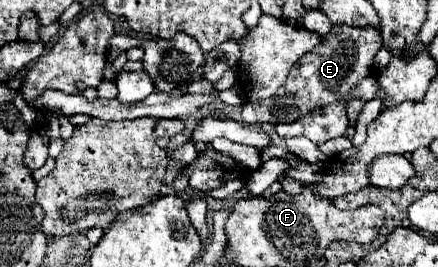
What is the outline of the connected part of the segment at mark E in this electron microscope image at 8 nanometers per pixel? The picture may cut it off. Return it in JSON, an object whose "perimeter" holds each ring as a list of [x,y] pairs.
{"perimeter":[[[334,25],[332,31],[320,41],[318,47],[304,55],[288,73],[284,87],[278,89],[276,97],[264,101],[246,101],[242,105],[242,119],[246,123],[294,123],[298,117],[320,109],[328,103],[344,99],[350,89],[354,89],[362,77],[370,75],[374,69],[374,57],[382,47],[380,29],[376,27],[350,27]]]}

